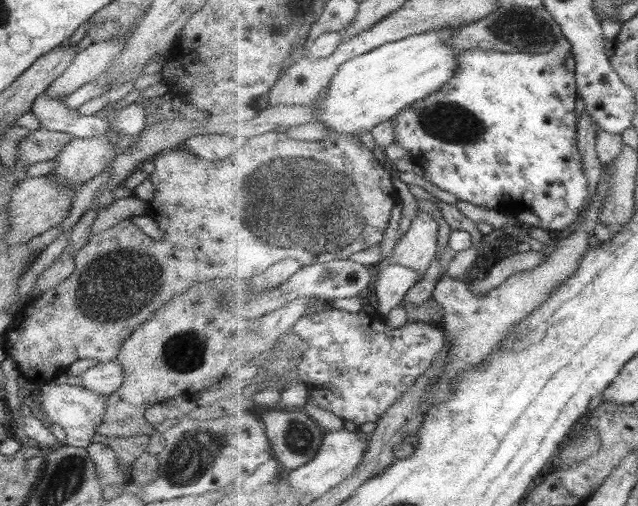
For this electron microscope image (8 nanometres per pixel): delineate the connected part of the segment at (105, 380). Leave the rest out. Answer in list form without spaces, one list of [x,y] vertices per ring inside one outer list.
[[[116,360],[89,363],[81,376],[82,387],[106,396],[118,390],[124,382],[122,363]]]

